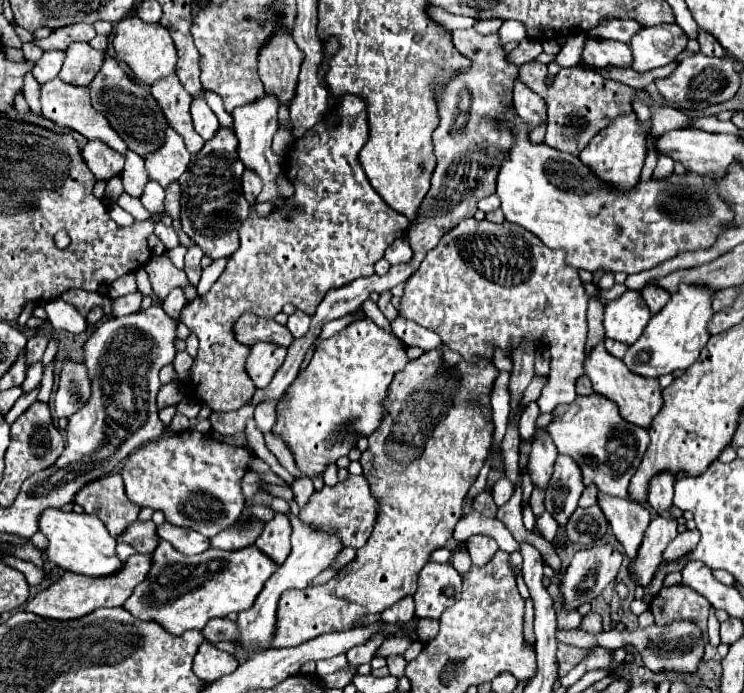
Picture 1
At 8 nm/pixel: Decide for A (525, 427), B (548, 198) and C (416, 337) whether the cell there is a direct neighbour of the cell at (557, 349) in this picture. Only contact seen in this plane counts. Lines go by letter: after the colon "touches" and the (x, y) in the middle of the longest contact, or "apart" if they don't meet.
A: touches (538, 407)
B: touches (543, 242)
C: touches (422, 326)

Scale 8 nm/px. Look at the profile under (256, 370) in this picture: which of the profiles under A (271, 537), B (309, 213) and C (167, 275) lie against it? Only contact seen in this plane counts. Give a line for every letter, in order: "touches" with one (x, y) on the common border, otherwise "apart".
A: apart
B: touches (247, 371)
C: apart

